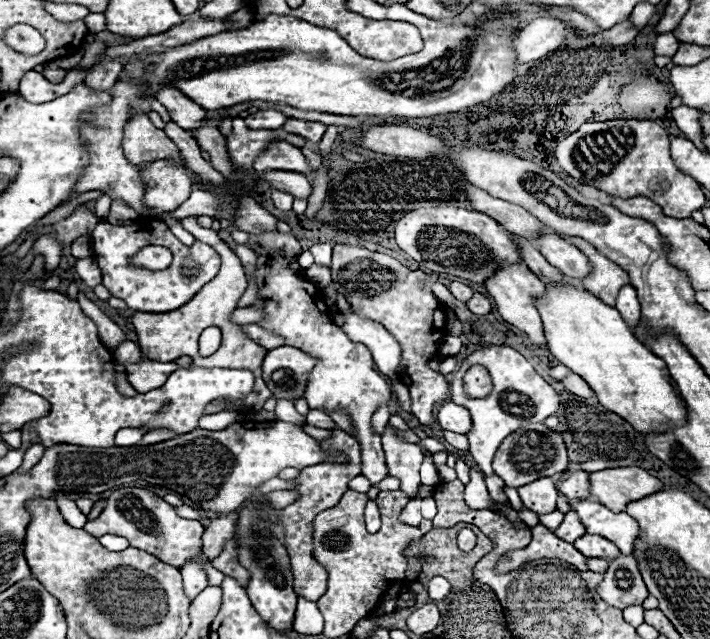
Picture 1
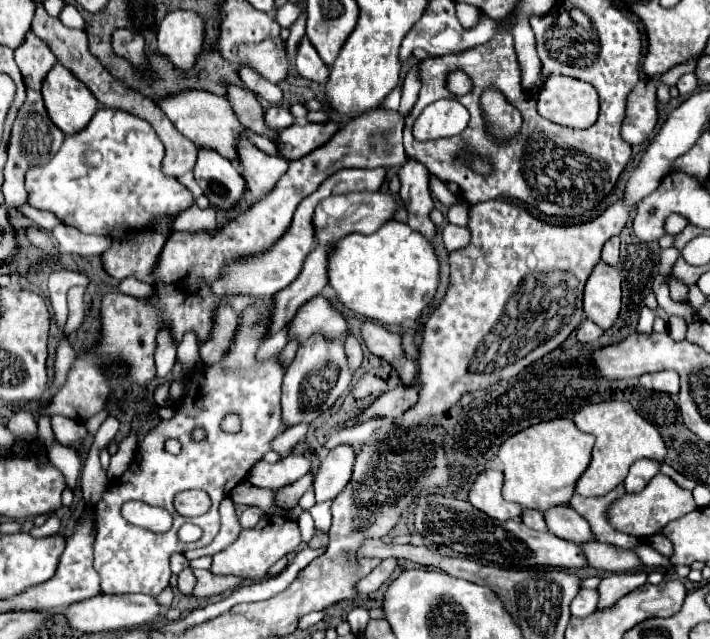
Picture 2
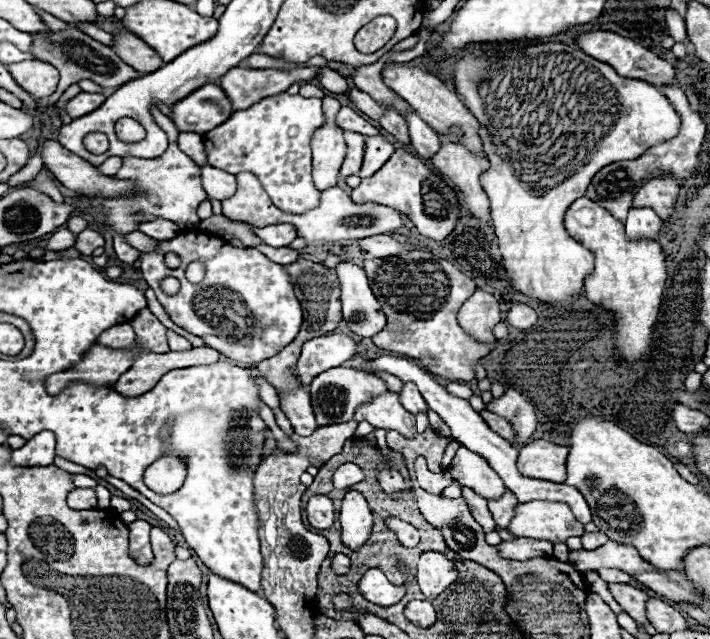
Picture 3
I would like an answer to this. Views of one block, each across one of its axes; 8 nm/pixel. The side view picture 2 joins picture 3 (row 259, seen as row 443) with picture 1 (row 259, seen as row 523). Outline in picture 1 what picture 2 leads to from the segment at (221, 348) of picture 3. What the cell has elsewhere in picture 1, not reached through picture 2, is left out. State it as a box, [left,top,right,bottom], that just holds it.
[92,220,220,312]

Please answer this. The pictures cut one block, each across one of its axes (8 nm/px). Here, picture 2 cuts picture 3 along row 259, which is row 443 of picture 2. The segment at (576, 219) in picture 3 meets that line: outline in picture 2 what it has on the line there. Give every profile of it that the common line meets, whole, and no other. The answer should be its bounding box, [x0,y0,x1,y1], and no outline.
[572,400,666,496]

